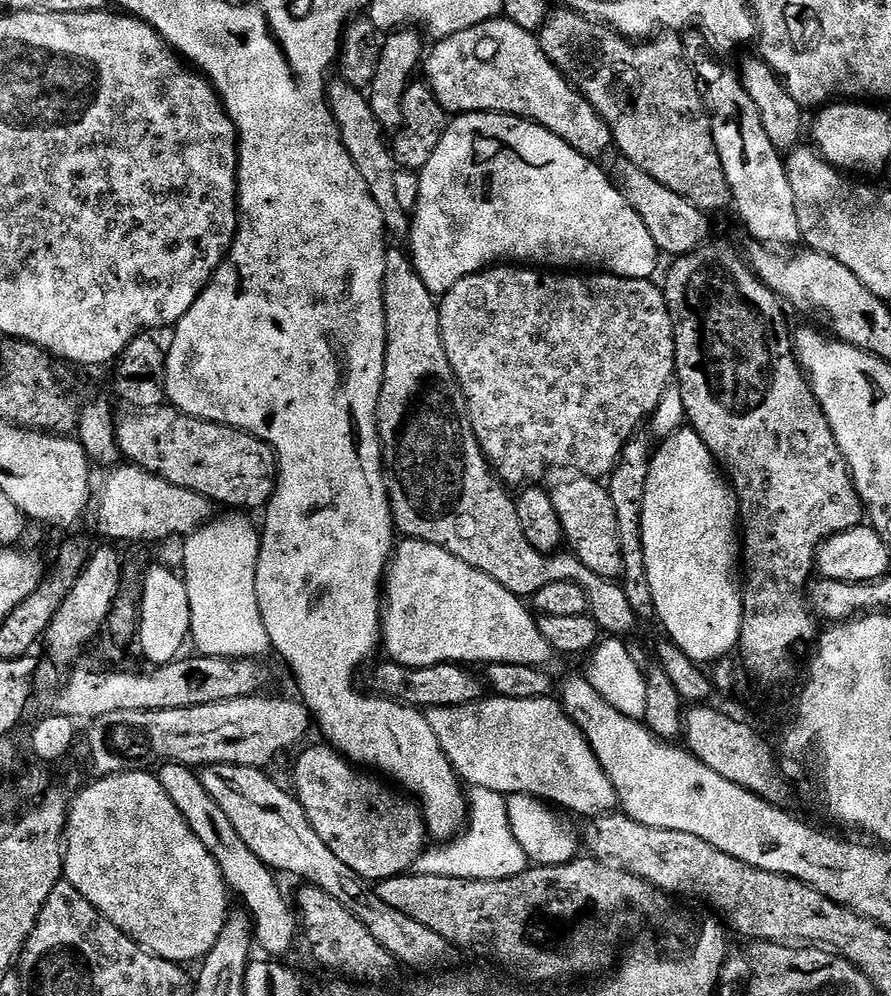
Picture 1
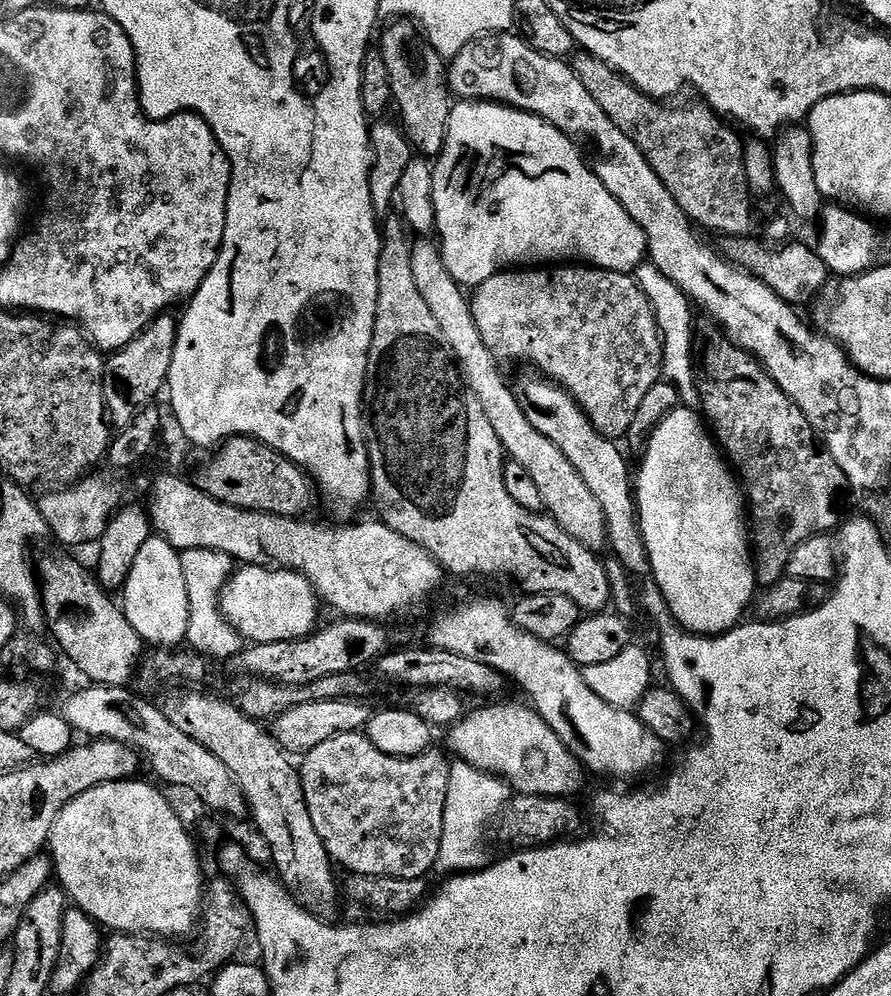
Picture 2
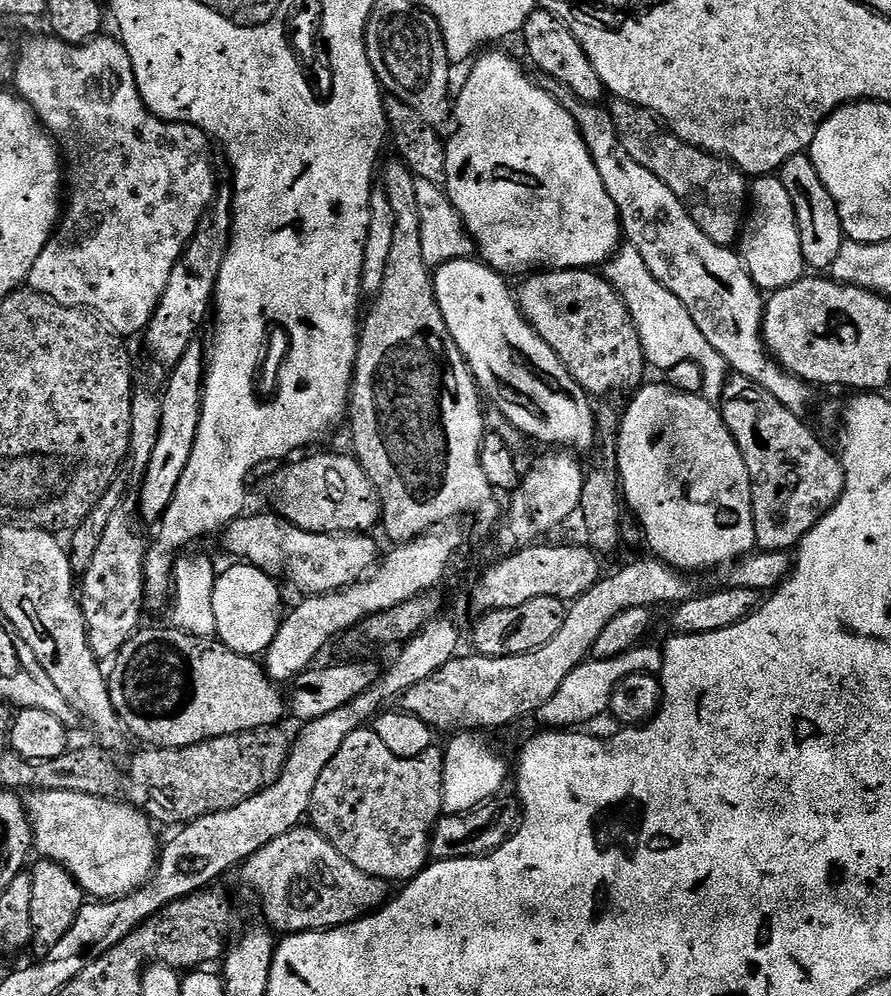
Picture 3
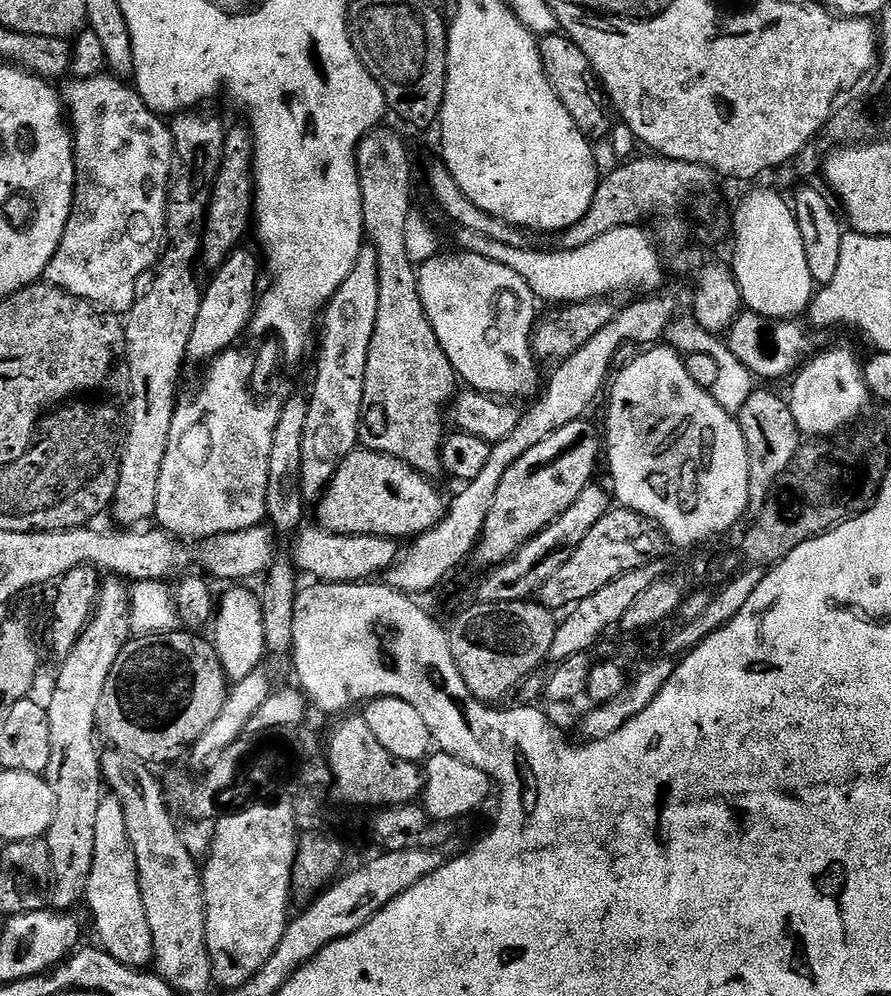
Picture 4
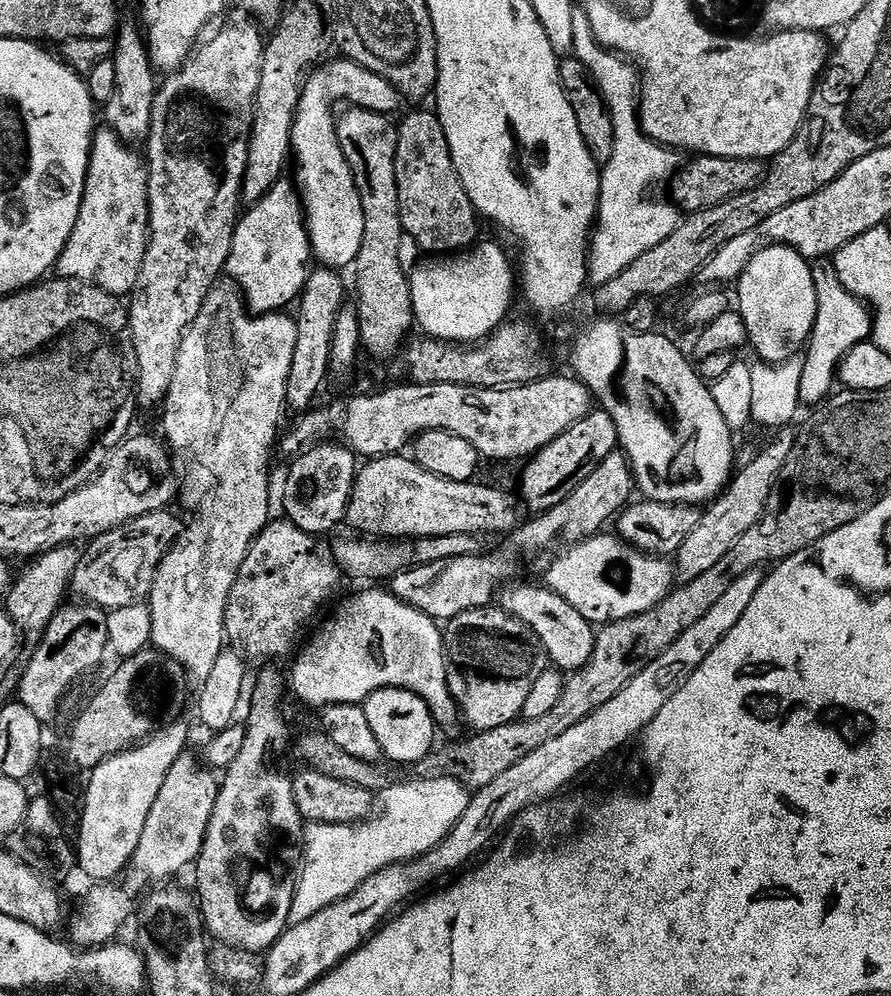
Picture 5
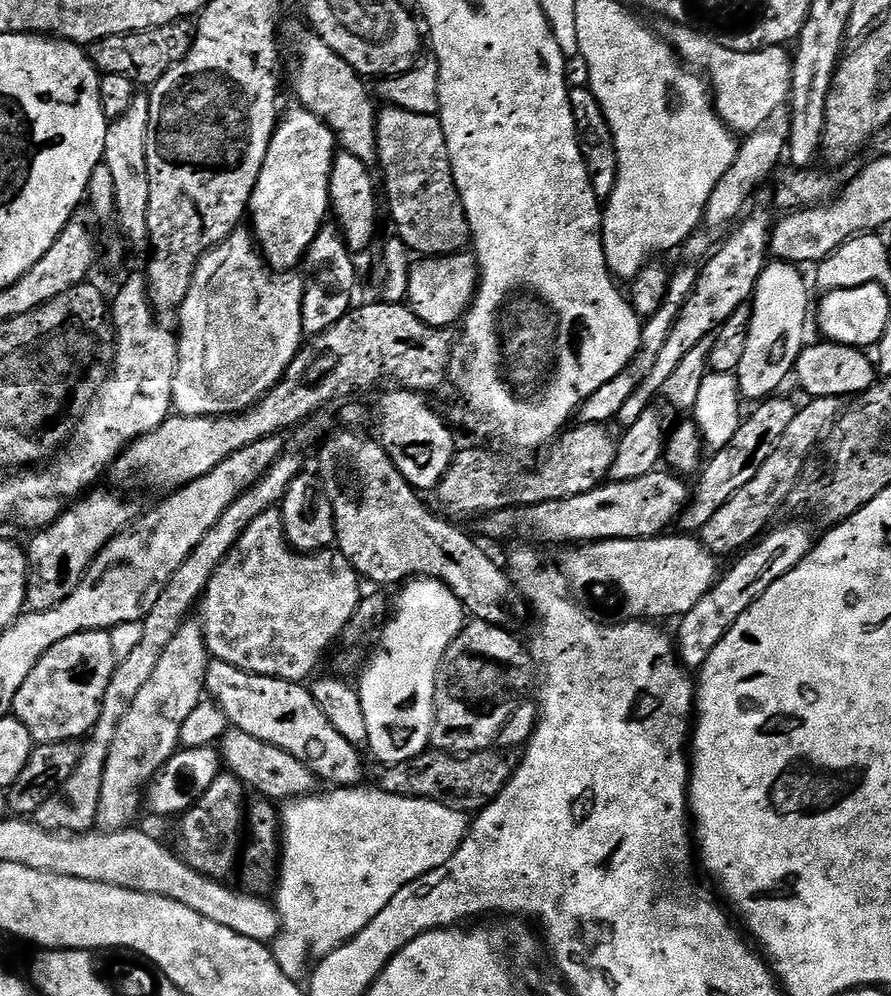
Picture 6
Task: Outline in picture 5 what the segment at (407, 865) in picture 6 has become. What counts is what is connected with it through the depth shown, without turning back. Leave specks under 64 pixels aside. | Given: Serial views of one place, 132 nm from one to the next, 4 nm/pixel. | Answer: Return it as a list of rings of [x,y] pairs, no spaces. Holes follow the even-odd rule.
[[[429,776],[412,780],[409,784],[393,783],[379,793],[378,803],[371,816],[358,824],[308,824],[302,847],[294,900],[291,902],[289,923],[297,924],[318,914],[326,906],[348,897],[370,876],[390,865],[415,861],[435,848],[452,830],[466,812],[470,792],[464,784],[449,776]]]

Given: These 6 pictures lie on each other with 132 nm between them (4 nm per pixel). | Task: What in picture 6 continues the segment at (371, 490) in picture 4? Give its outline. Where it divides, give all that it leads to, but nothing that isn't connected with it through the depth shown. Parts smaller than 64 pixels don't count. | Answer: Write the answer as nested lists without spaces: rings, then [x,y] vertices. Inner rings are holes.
[[[655,470],[630,481],[605,482],[586,494],[529,504],[519,511],[487,513],[483,517],[484,532],[500,540],[510,535],[520,524],[522,535],[532,540],[553,540],[563,546],[597,540],[644,540],[647,536],[667,533],[671,529],[668,527],[679,521],[681,512],[688,505],[690,484],[675,471],[662,471]]]

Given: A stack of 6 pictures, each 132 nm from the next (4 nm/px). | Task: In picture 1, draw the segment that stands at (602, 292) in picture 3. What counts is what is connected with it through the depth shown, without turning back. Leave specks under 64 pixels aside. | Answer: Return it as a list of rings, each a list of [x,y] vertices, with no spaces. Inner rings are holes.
[[[493,266],[473,276],[462,278],[438,304],[440,333],[450,366],[456,371],[456,380],[468,399],[468,417],[478,438],[478,446],[501,484],[512,490],[535,485],[547,468],[576,468],[579,475],[607,478],[620,461],[622,450],[632,436],[641,431],[640,423],[647,421],[662,402],[662,394],[673,383],[676,375],[676,335],[672,329],[672,315],[664,297],[663,287],[652,280],[635,280],[607,274],[545,274],[528,266]]]

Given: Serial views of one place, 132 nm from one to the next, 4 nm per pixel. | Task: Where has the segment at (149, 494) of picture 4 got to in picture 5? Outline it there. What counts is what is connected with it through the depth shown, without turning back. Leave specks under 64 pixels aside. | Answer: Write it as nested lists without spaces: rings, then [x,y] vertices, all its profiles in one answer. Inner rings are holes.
[[[232,20],[212,37],[209,35],[186,63],[171,73],[165,84],[163,81],[159,85],[153,100],[153,116],[146,141],[148,249],[127,305],[128,329],[132,331],[132,345],[136,351],[136,396],[141,409],[151,404],[163,405],[174,378],[174,366],[184,336],[194,318],[198,318],[202,302],[206,302],[212,289],[217,287],[219,280],[216,279],[228,267],[230,242],[242,208],[240,190],[248,161],[254,102],[262,78],[266,43],[265,37],[260,37],[259,30],[251,24],[253,21],[248,20]]]

